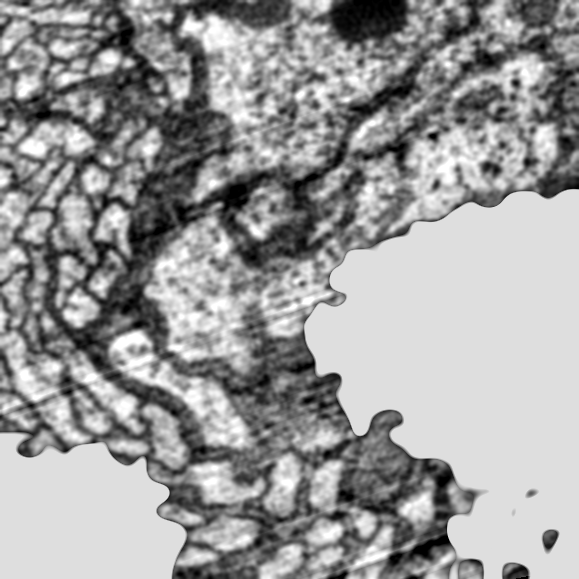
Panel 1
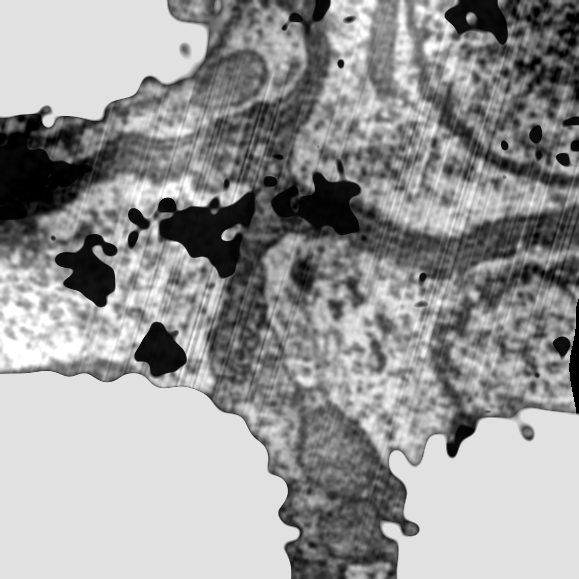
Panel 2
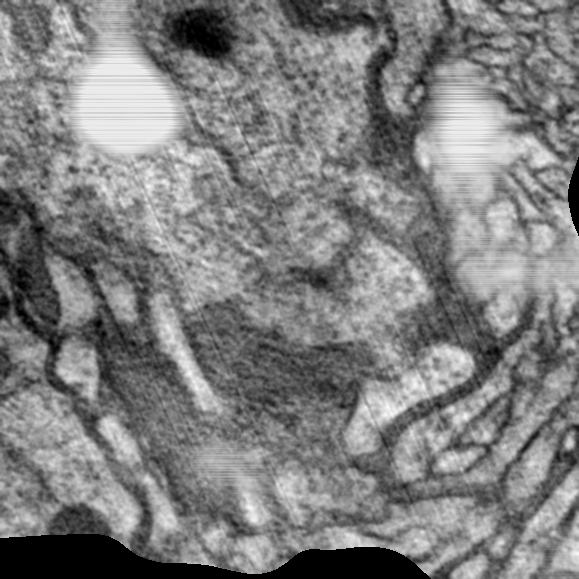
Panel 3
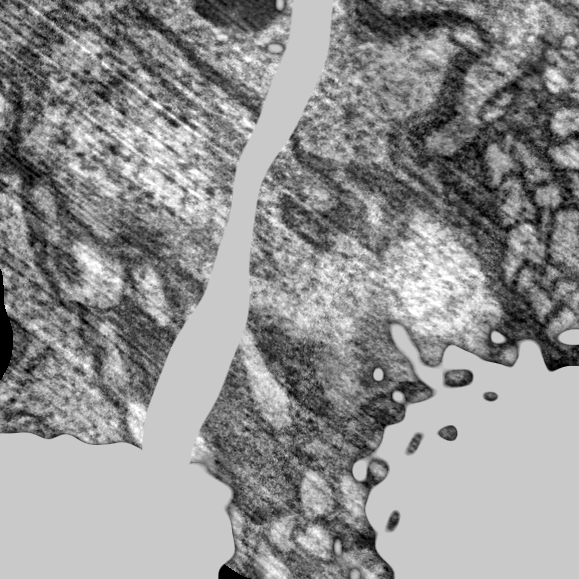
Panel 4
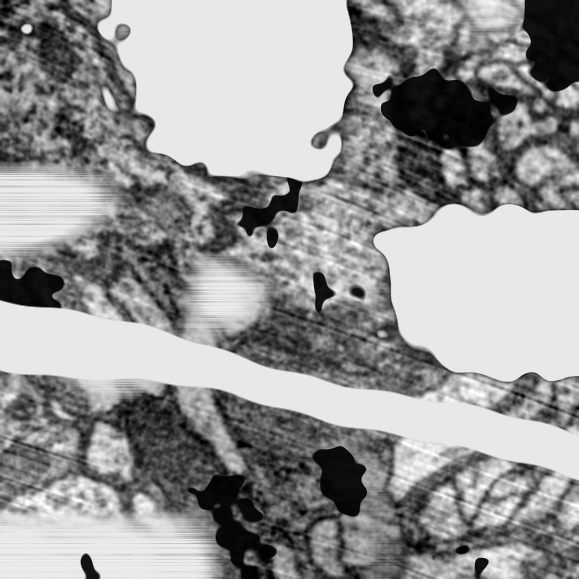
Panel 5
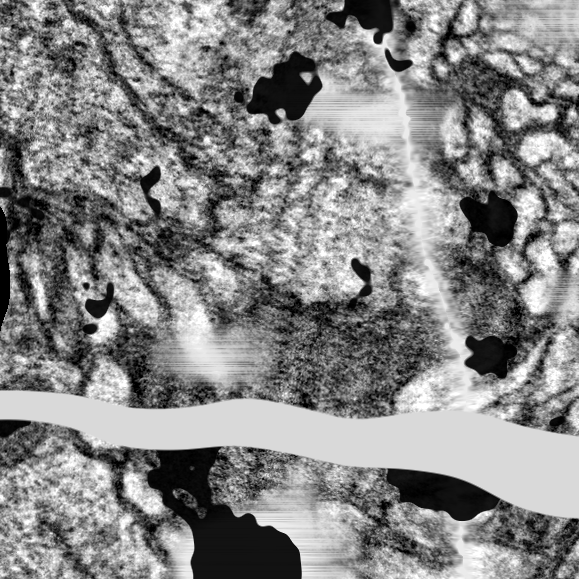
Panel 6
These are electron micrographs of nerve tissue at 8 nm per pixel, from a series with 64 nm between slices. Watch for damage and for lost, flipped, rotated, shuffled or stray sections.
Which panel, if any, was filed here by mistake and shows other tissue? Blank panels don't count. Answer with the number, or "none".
2

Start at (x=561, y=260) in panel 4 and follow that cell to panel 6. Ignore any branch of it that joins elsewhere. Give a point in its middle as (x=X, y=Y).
(x=530, y=207)

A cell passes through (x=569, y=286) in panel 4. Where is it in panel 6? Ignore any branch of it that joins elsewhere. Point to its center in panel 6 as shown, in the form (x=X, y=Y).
(x=538, y=250)

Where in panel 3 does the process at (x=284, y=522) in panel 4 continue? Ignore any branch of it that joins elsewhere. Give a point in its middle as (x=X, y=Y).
(x=218, y=529)

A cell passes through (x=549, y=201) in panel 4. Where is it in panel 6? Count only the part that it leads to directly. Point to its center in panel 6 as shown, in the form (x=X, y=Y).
(x=507, y=175)

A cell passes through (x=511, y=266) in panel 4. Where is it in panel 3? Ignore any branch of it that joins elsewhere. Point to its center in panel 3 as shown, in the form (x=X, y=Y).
(x=469, y=231)

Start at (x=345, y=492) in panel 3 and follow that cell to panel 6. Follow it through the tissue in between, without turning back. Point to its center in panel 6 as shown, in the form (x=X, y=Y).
(x=337, y=520)

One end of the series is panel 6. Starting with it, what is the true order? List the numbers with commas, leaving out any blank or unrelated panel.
6, 5, 3, 1, 4

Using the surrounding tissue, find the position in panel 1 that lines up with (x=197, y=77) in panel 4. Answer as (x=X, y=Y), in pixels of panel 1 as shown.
(x=404, y=91)

